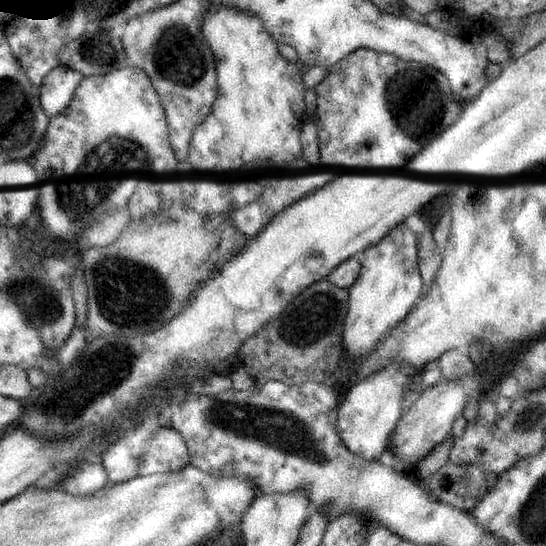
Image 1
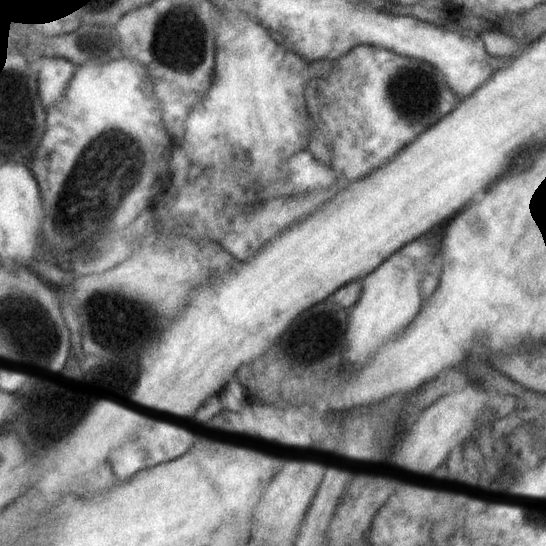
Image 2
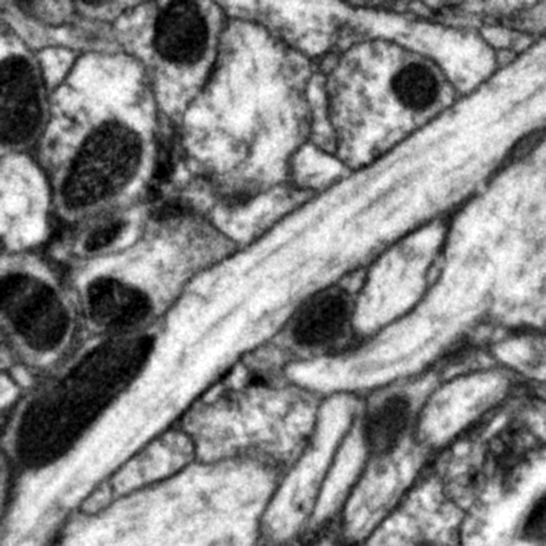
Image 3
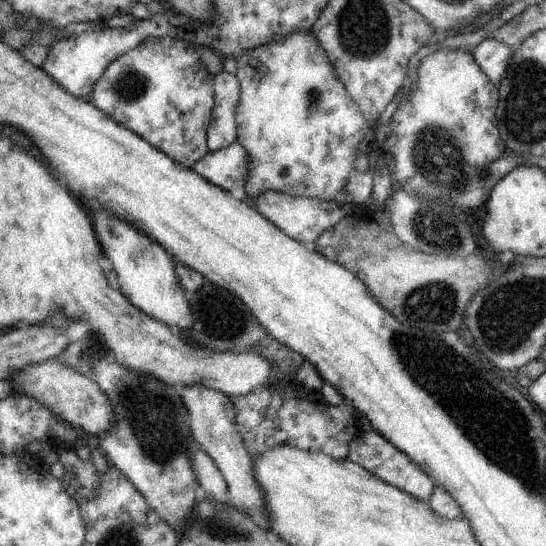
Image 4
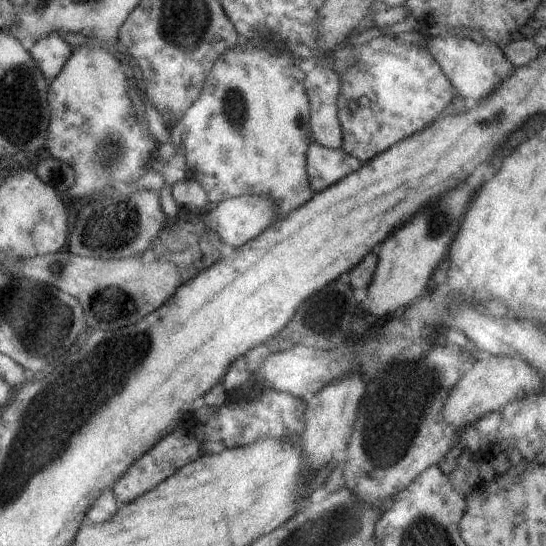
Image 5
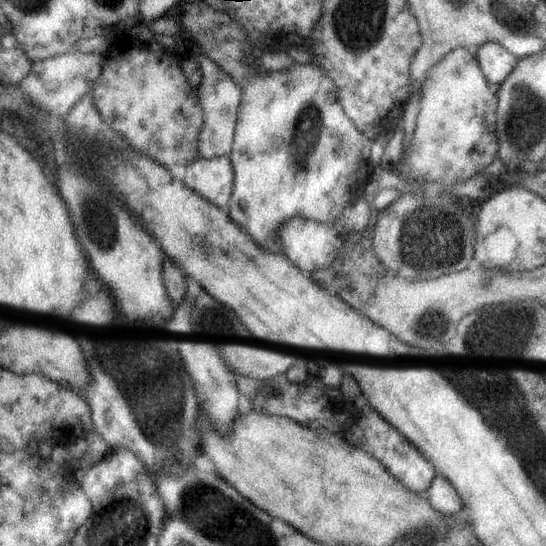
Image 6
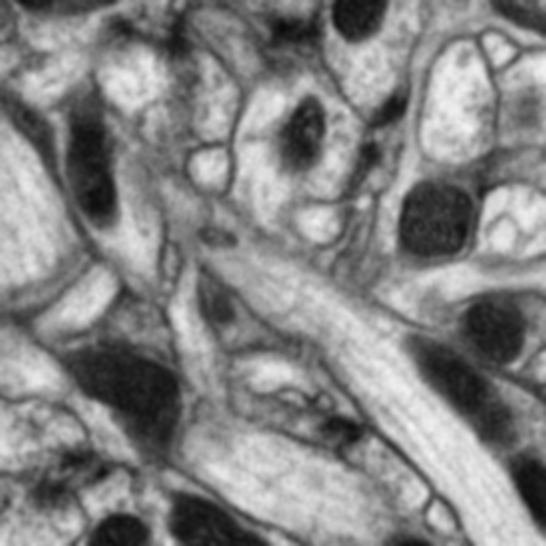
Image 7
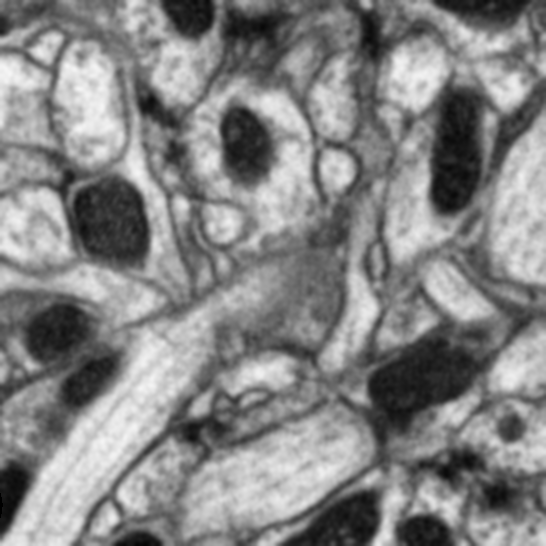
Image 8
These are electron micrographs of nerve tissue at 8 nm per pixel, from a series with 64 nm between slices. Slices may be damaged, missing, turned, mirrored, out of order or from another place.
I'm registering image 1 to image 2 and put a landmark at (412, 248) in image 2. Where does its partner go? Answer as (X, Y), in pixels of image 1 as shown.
(413, 222)

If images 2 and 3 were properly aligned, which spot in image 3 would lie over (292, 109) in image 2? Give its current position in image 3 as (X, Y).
(293, 103)

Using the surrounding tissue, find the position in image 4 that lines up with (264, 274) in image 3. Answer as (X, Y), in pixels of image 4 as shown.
(281, 274)

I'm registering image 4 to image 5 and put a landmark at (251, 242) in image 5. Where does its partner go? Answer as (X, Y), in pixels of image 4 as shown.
(294, 242)

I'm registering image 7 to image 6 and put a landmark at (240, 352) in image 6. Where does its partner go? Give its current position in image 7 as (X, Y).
(237, 369)

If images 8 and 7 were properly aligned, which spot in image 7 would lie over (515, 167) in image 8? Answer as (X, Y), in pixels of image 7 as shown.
(30, 167)

